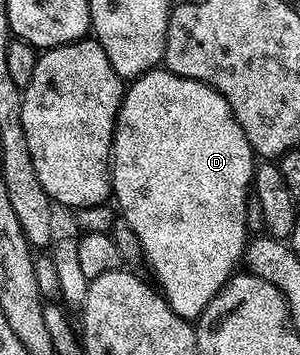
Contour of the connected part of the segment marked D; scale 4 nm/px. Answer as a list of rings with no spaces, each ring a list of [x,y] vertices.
[[[156,68],[140,78],[134,79],[126,87],[123,102],[119,105],[119,114],[115,118],[115,138],[111,142],[111,189],[113,198],[119,201],[118,213],[128,222],[129,228],[136,233],[136,238],[142,246],[142,257],[146,265],[155,269],[154,281],[161,287],[168,304],[177,312],[177,316],[188,320],[198,319],[202,312],[213,300],[213,296],[227,282],[232,274],[236,273],[241,257],[247,249],[249,231],[246,226],[246,202],[249,187],[255,177],[257,155],[252,150],[249,140],[245,140],[245,132],[237,124],[229,104],[211,86],[201,84],[197,80],[189,80],[171,73],[166,68]]]

